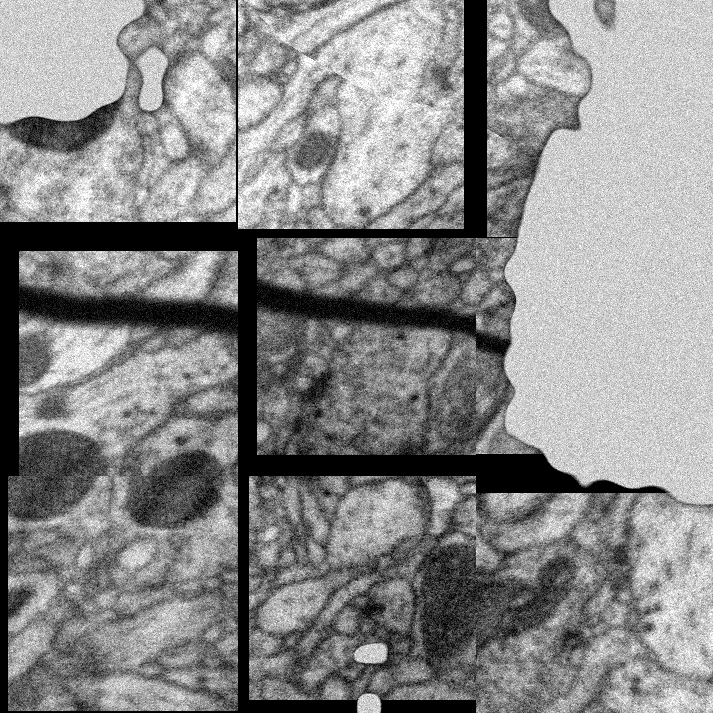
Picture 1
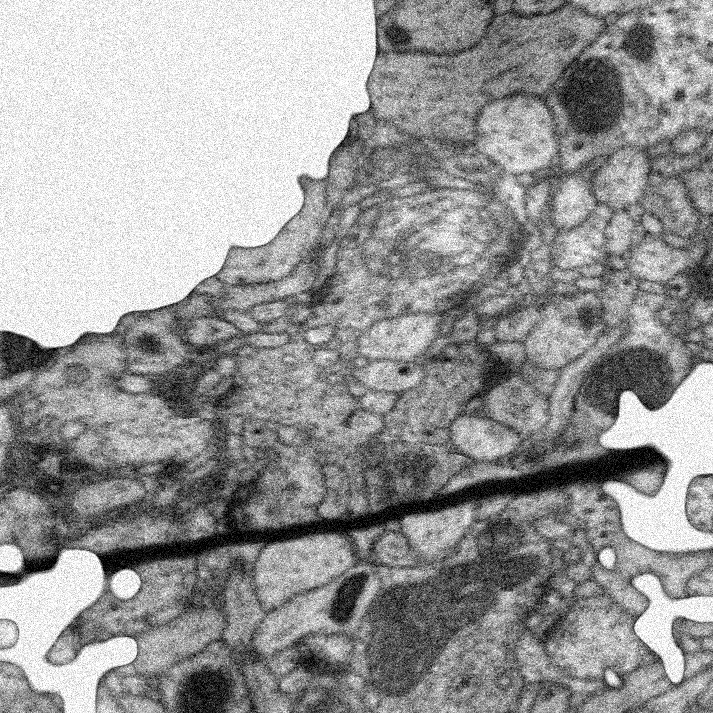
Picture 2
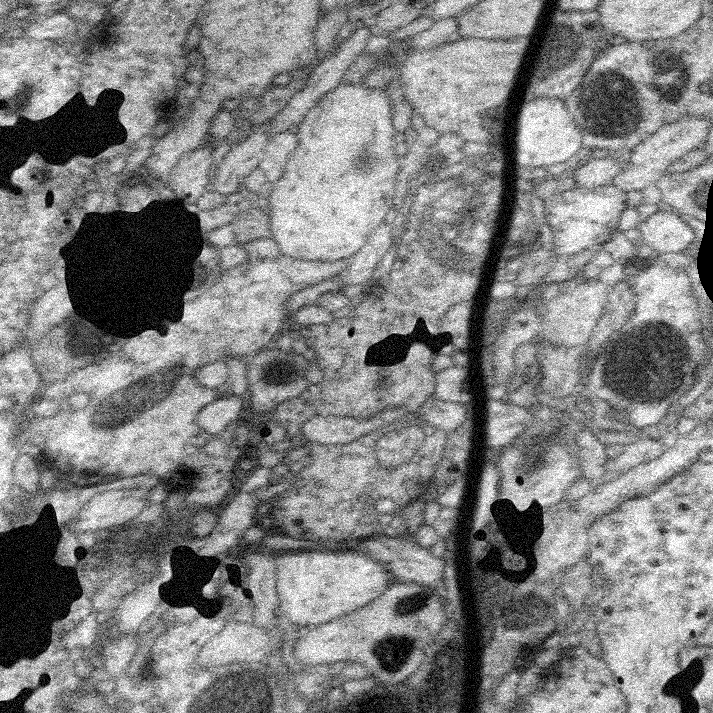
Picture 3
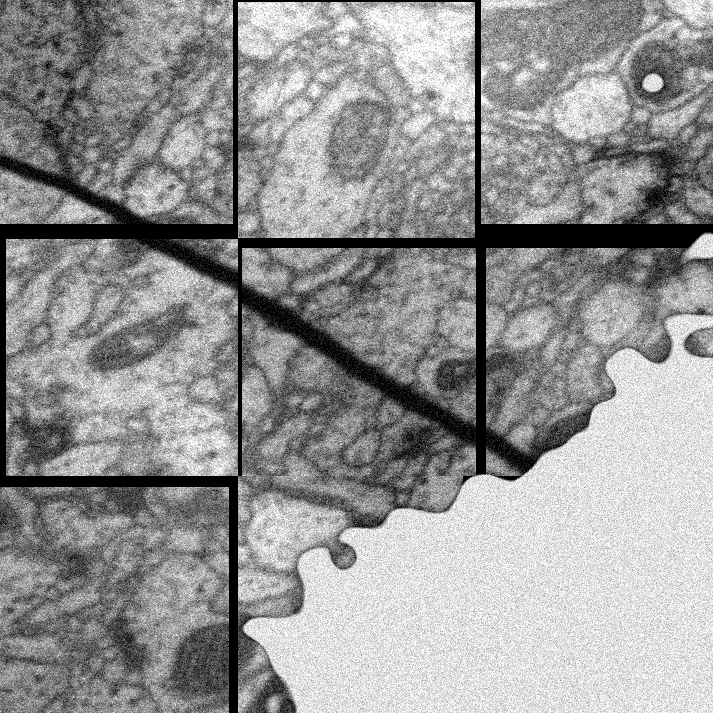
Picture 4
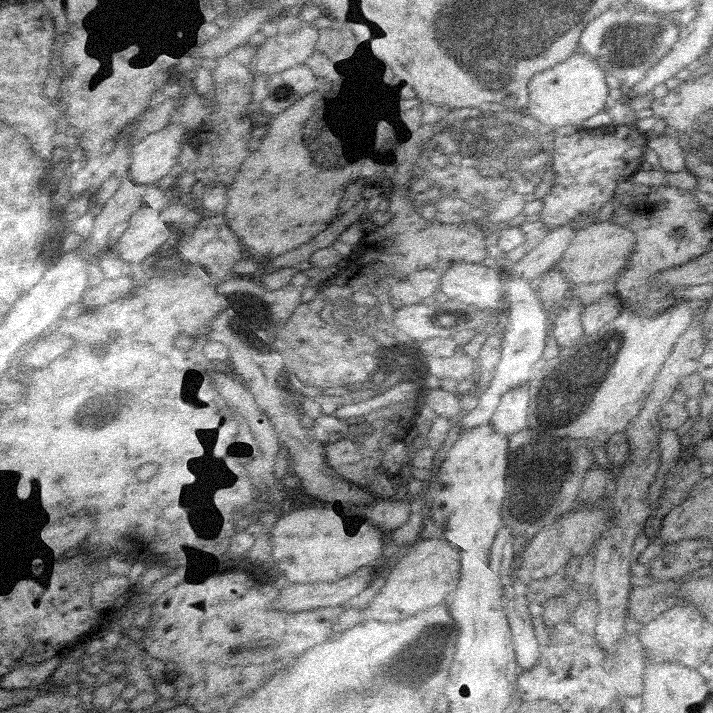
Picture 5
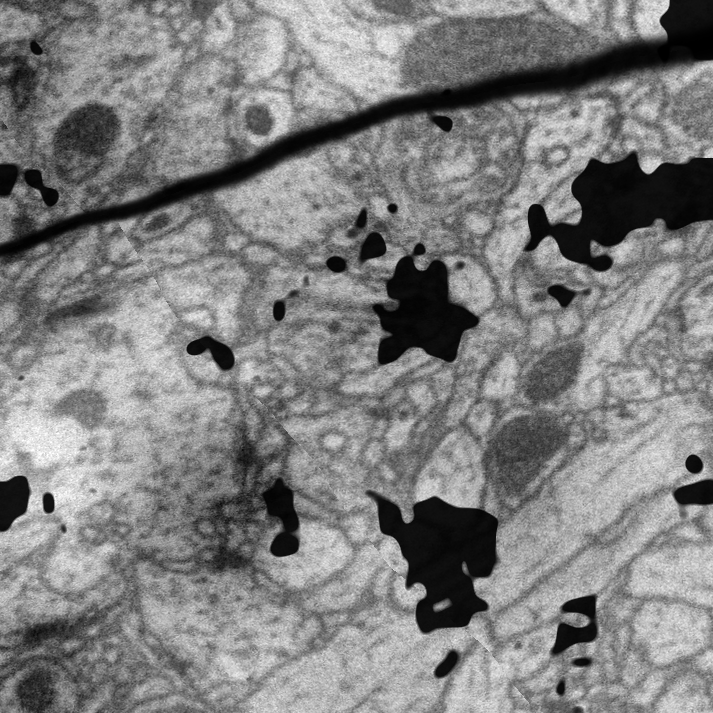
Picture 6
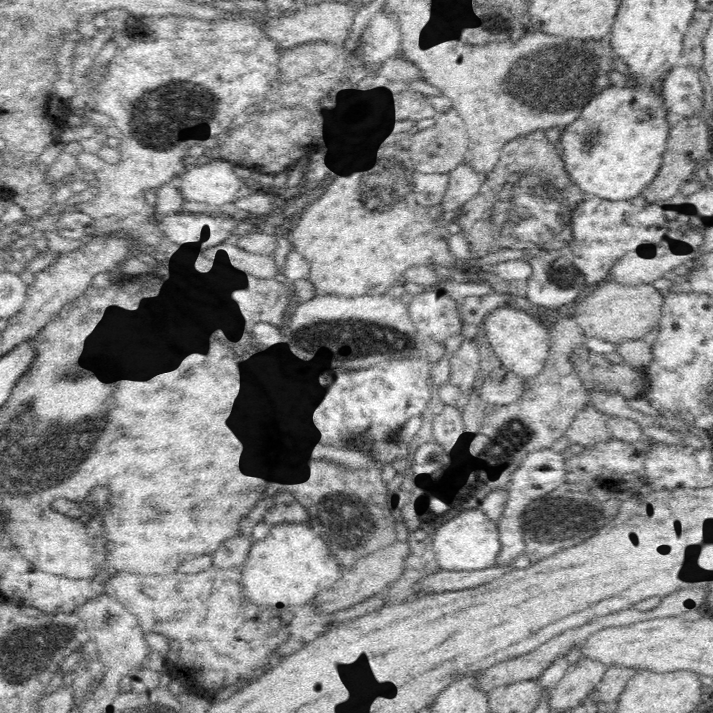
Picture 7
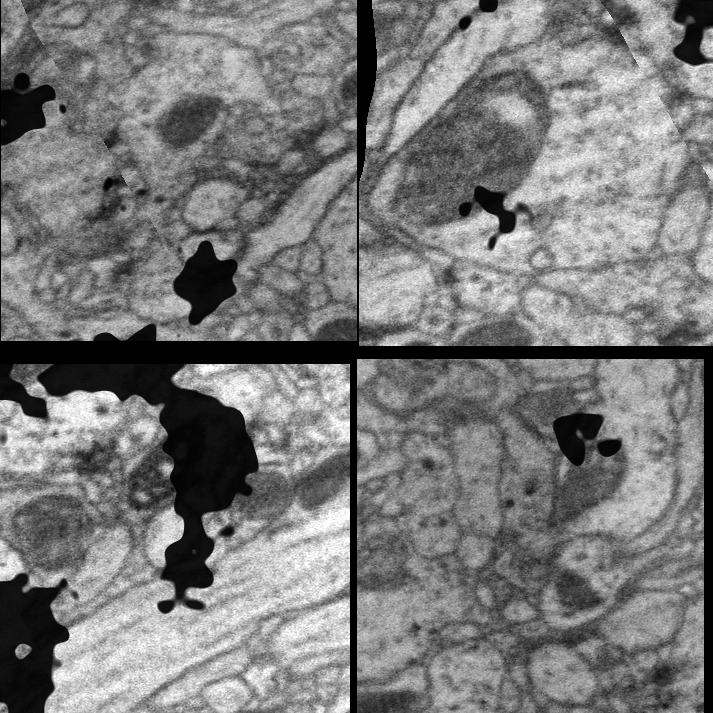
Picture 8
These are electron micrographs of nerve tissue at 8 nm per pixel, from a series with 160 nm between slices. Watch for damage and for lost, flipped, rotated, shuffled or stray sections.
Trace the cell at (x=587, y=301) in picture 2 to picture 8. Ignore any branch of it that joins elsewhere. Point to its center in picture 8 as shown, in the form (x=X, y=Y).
(x=646, y=621)

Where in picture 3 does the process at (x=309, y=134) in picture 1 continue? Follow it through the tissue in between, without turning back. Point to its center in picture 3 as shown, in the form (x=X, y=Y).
(x=283, y=146)

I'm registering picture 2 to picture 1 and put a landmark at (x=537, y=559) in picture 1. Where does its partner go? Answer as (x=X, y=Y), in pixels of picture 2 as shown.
(x=480, y=548)

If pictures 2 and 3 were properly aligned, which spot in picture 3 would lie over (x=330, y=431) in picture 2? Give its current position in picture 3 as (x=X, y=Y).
(x=367, y=421)

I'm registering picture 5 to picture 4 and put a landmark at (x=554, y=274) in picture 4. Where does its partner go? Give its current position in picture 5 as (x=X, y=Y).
(x=540, y=226)

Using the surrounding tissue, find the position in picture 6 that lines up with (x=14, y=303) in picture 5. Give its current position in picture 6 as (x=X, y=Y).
(x=5, y=298)

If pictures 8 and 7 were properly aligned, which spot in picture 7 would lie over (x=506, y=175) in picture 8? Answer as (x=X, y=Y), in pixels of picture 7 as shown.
(x=63, y=468)

